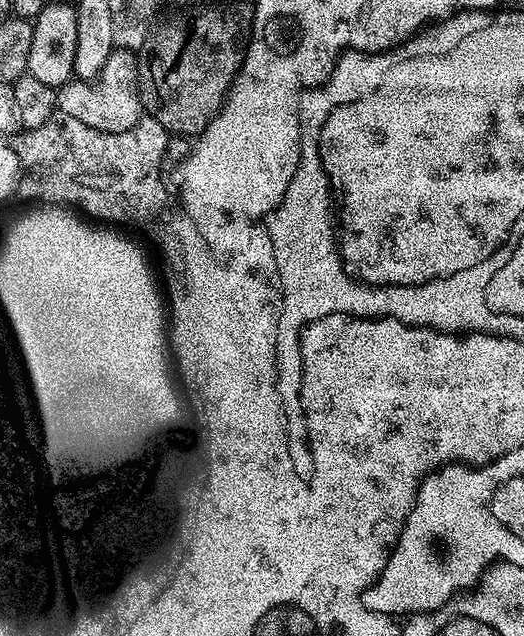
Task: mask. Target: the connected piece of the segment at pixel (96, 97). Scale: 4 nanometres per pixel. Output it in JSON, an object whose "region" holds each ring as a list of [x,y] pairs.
{"region":[[[113,48],[110,59],[106,59],[106,67],[102,67],[95,81],[73,79],[58,90],[58,109],[66,115],[74,115],[86,123],[86,127],[94,127],[107,133],[130,131],[145,116],[146,110],[140,102],[140,66],[141,58],[135,52]]]}

